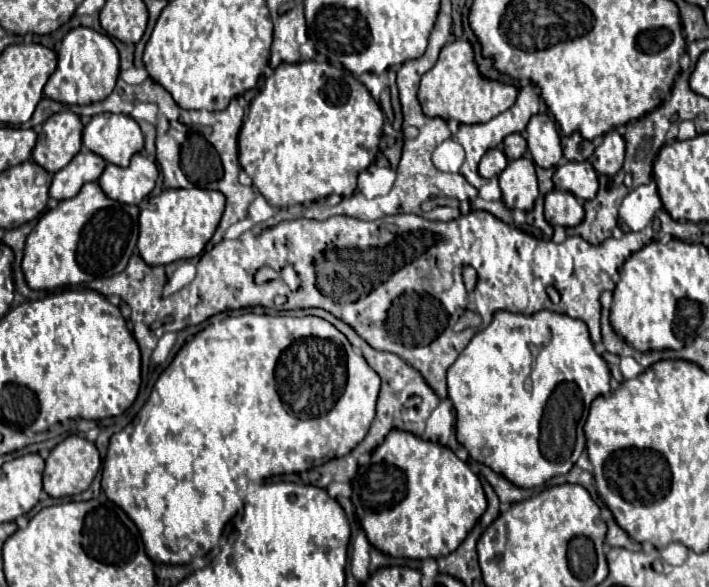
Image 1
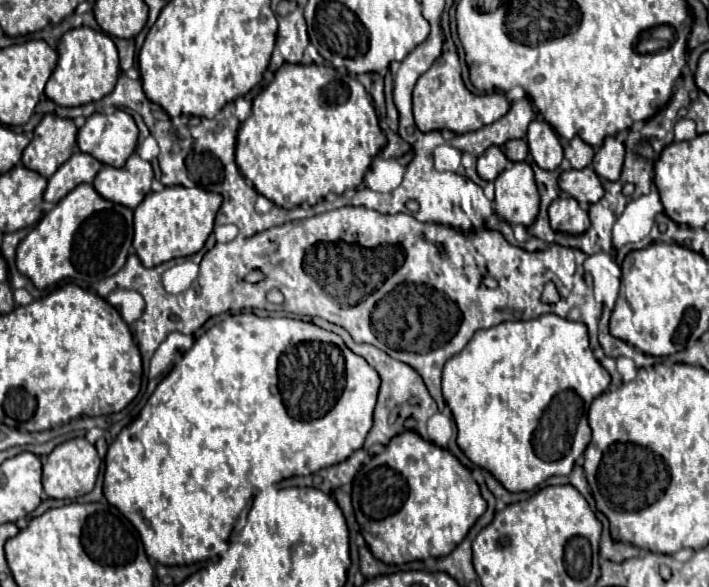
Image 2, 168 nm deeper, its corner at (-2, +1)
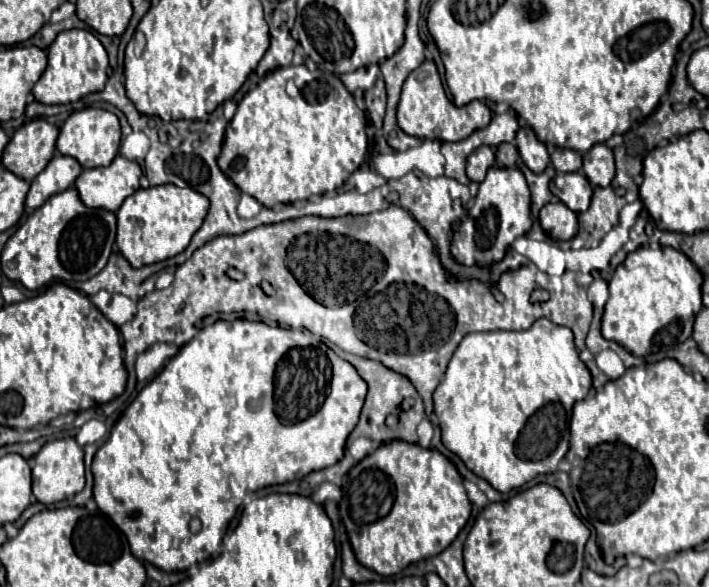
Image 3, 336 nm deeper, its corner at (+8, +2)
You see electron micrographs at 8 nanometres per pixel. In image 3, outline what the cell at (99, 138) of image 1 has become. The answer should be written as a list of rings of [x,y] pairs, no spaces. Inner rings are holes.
[[[82,109],[74,111],[62,125],[60,125],[60,135],[56,139],[56,149],[62,155],[74,157],[84,169],[94,169],[94,167],[108,167],[112,159],[118,155],[120,147],[120,123],[118,117],[110,111],[104,109]]]

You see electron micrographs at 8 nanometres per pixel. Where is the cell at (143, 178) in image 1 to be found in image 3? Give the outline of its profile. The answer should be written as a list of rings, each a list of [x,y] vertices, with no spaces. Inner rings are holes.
[[[116,155],[108,167],[84,169],[74,187],[86,207],[118,211],[126,197],[140,189],[140,165]]]

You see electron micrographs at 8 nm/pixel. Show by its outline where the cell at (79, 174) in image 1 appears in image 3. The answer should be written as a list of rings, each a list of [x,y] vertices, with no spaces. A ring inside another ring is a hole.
[[[56,153],[46,165],[46,169],[40,175],[36,175],[34,181],[30,183],[30,191],[26,195],[26,207],[38,209],[50,195],[72,187],[80,173],[82,167],[76,159]]]

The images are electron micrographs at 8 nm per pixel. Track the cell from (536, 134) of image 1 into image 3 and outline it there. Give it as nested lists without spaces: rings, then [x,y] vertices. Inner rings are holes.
[[[522,127],[516,133],[516,147],[518,147],[522,161],[528,165],[530,171],[542,173],[548,167],[550,153],[548,153],[546,145],[542,141],[538,141],[538,137],[534,135],[534,131],[530,127]]]

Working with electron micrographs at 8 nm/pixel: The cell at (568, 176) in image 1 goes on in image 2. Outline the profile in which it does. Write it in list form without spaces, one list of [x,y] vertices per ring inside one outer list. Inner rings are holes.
[[[586,166],[582,170],[572,168],[562,172],[558,178],[558,184],[566,194],[574,196],[584,208],[598,202],[604,196],[602,182],[592,166]]]

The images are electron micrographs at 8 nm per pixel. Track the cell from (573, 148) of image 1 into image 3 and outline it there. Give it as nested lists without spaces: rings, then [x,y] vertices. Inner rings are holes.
[[[554,149],[552,153],[552,165],[560,173],[572,173],[582,169],[582,155],[570,149]]]

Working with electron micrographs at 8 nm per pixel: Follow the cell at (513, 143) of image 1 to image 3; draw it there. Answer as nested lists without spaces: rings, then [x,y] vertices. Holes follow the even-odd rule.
[[[500,143],[500,147],[496,147],[498,167],[514,167],[516,161],[518,161],[518,149],[514,147],[514,143]]]

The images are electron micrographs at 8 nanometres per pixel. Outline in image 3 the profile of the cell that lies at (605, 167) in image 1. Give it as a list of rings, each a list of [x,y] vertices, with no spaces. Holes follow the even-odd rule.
[[[596,145],[584,155],[584,173],[594,187],[608,187],[614,179],[614,155],[606,145]]]

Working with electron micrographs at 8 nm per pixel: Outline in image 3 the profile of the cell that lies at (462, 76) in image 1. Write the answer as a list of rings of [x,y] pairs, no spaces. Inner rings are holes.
[[[424,61],[420,65],[420,71],[412,71],[402,87],[402,97],[398,103],[398,127],[412,137],[436,141],[462,141],[476,129],[486,127],[490,119],[492,113],[482,101],[472,101],[464,107],[456,107],[448,101],[434,61]]]

